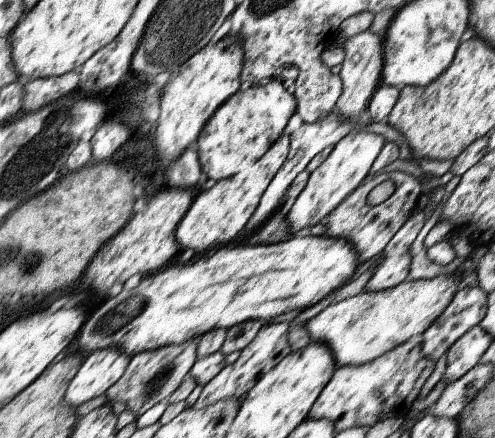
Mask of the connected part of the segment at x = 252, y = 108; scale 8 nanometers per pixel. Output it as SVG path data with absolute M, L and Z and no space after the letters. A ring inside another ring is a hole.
M273 78L268 84L256 85L247 90L235 92L226 102L218 107L197 138L197 151L203 174L212 180L222 180L248 169L280 138L290 117L296 112L297 100L284 89L280 79Z

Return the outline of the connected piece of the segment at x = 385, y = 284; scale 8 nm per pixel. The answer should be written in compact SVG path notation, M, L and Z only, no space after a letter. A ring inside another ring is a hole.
M421 208L408 217L406 224L402 225L402 228L386 245L383 250L384 260L380 265L377 265L373 276L364 289L372 292L383 291L406 280L406 276L410 272L411 259L408 250L426 221L427 217Z

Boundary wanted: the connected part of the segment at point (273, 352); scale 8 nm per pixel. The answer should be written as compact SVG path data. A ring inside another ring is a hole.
M288 321L264 322L254 340L241 350L239 358L233 364L227 364L218 376L215 376L206 386L203 386L203 390L193 407L201 409L222 399L232 397L240 399L242 394L249 392L261 376L270 372L280 360L292 351L288 343L289 325Z

